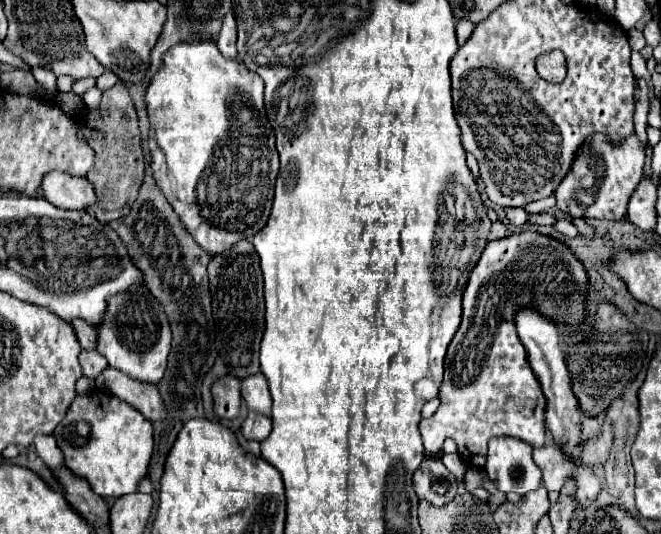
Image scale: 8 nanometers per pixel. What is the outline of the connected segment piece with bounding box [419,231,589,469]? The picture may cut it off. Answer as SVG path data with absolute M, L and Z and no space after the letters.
M523 231L499 241L487 243L481 259L469 273L467 287L463 291L463 315L461 327L449 343L445 355L445 377L439 391L439 409L433 417L421 419L419 431L425 445L425 455L439 455L445 439L453 439L459 447L459 455L467 467L485 467L487 441L491 437L517 437L533 447L545 445L545 395L539 387L535 373L529 367L525 347L515 333L513 315L517 309L533 305L555 325L567 325L567 329L577 329L585 323L585 293L589 287L589 277L575 255L559 241Z

